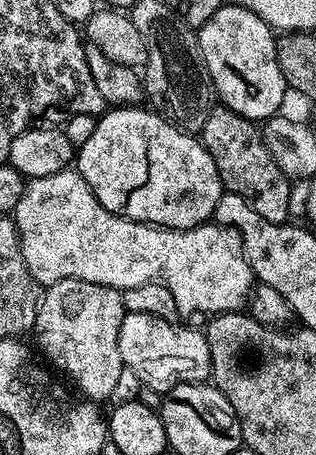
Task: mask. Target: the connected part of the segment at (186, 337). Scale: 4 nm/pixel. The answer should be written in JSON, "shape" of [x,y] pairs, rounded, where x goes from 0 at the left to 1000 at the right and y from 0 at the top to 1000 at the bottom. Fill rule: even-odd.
{"shape":[[[462,688],[396,690],[373,732],[373,767],[396,809],[421,815],[453,848],[528,864],[579,842],[642,842],[668,826],[665,767],[649,730],[570,716],[566,708],[513,705]]]}

